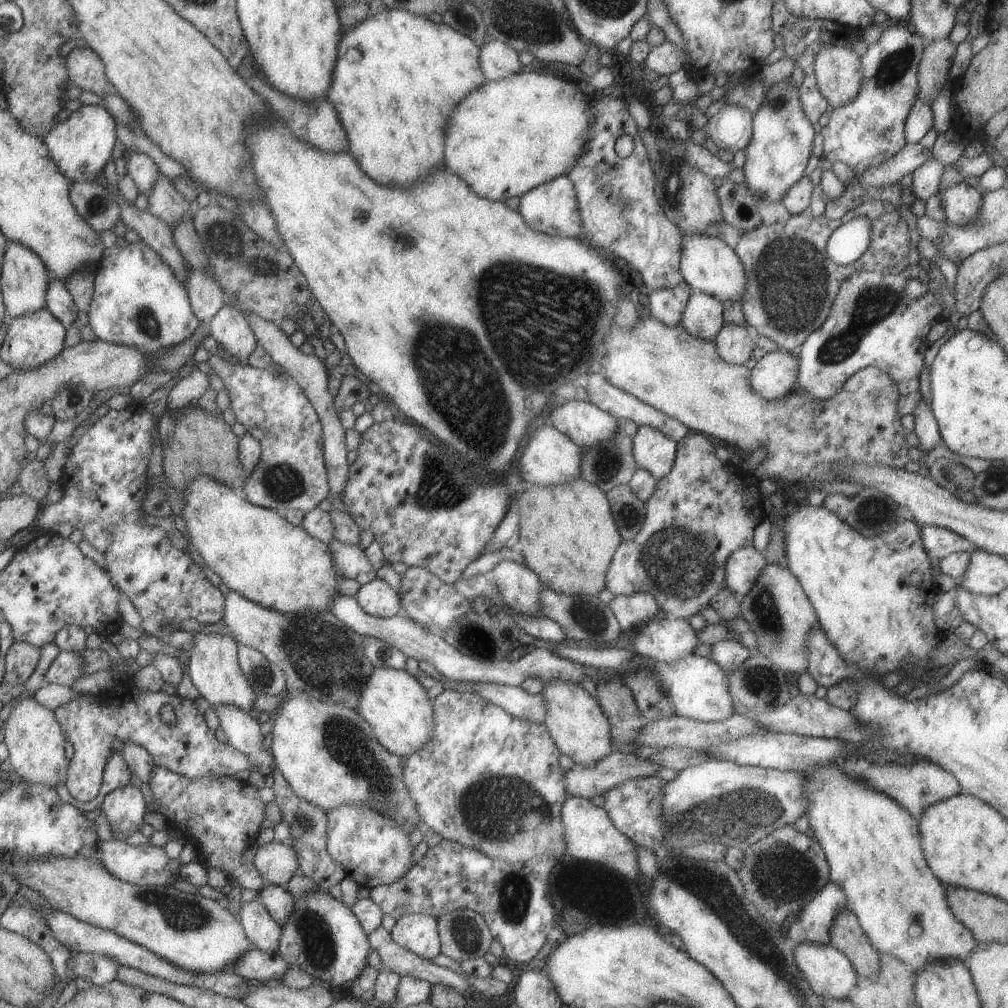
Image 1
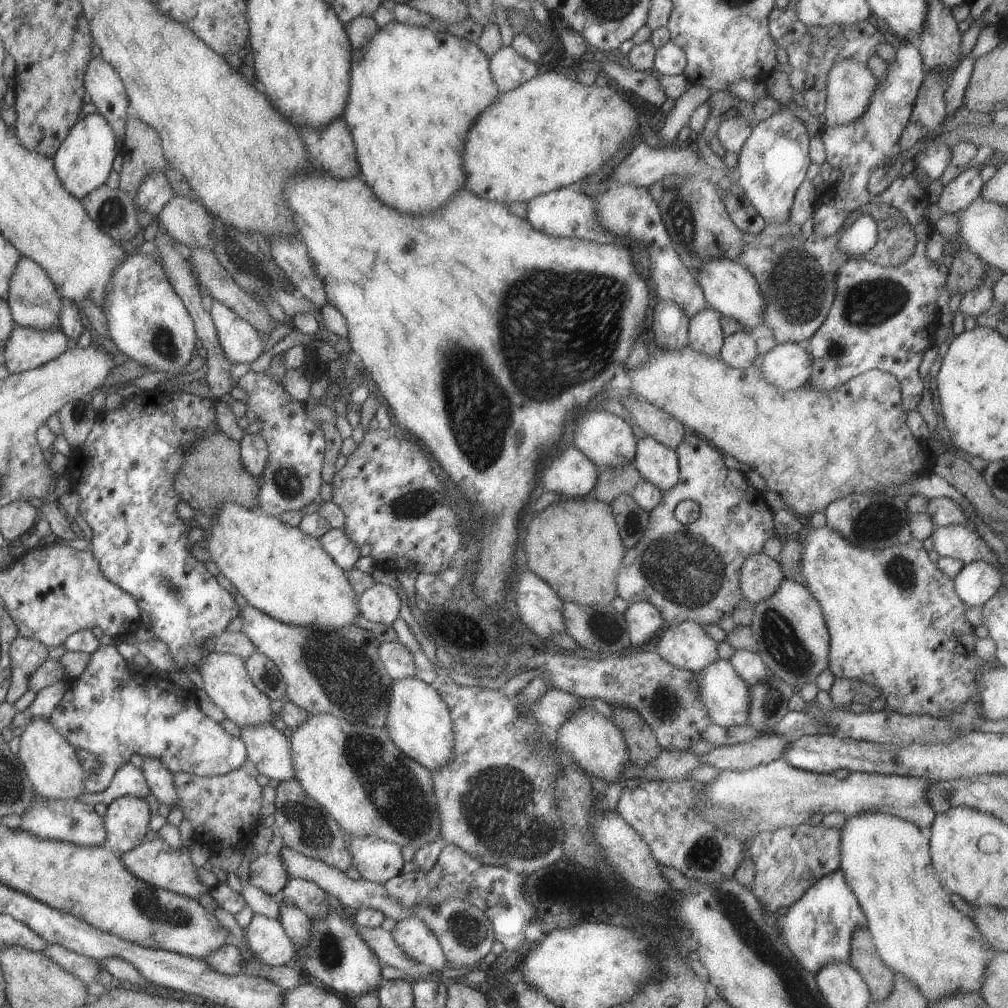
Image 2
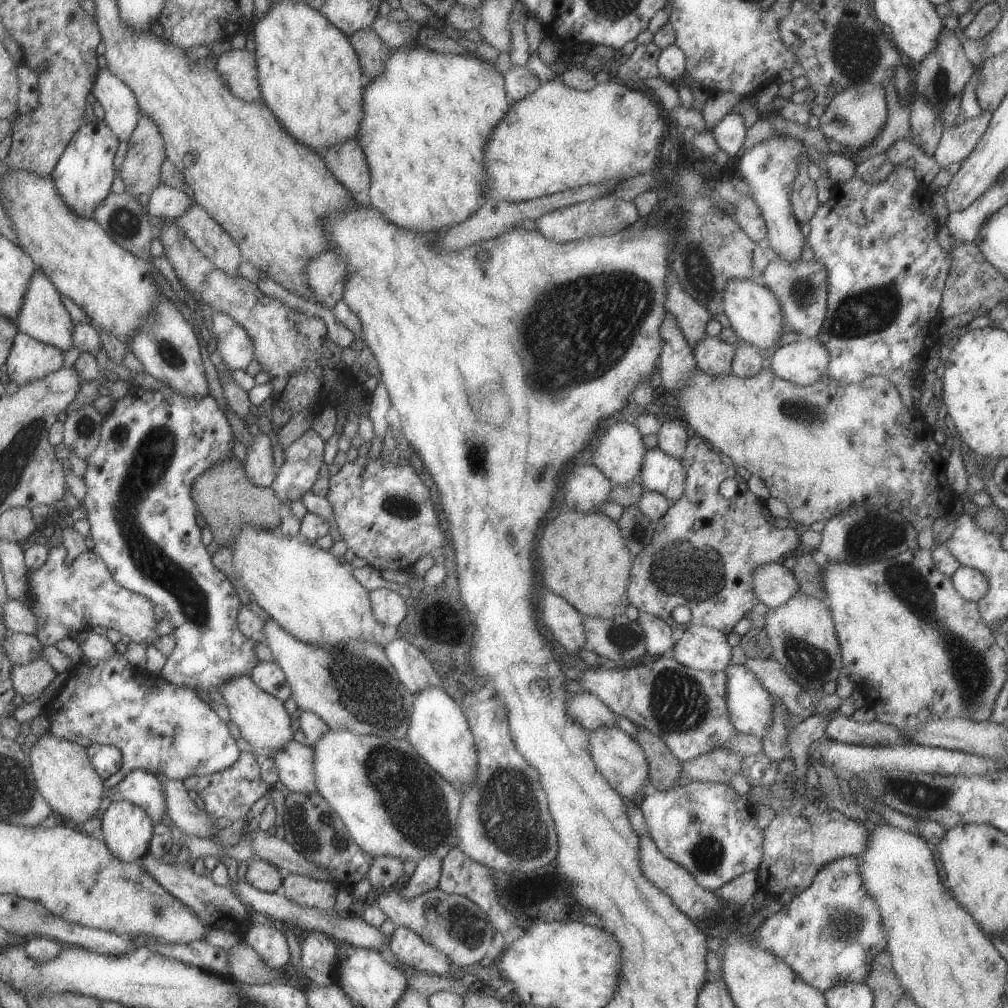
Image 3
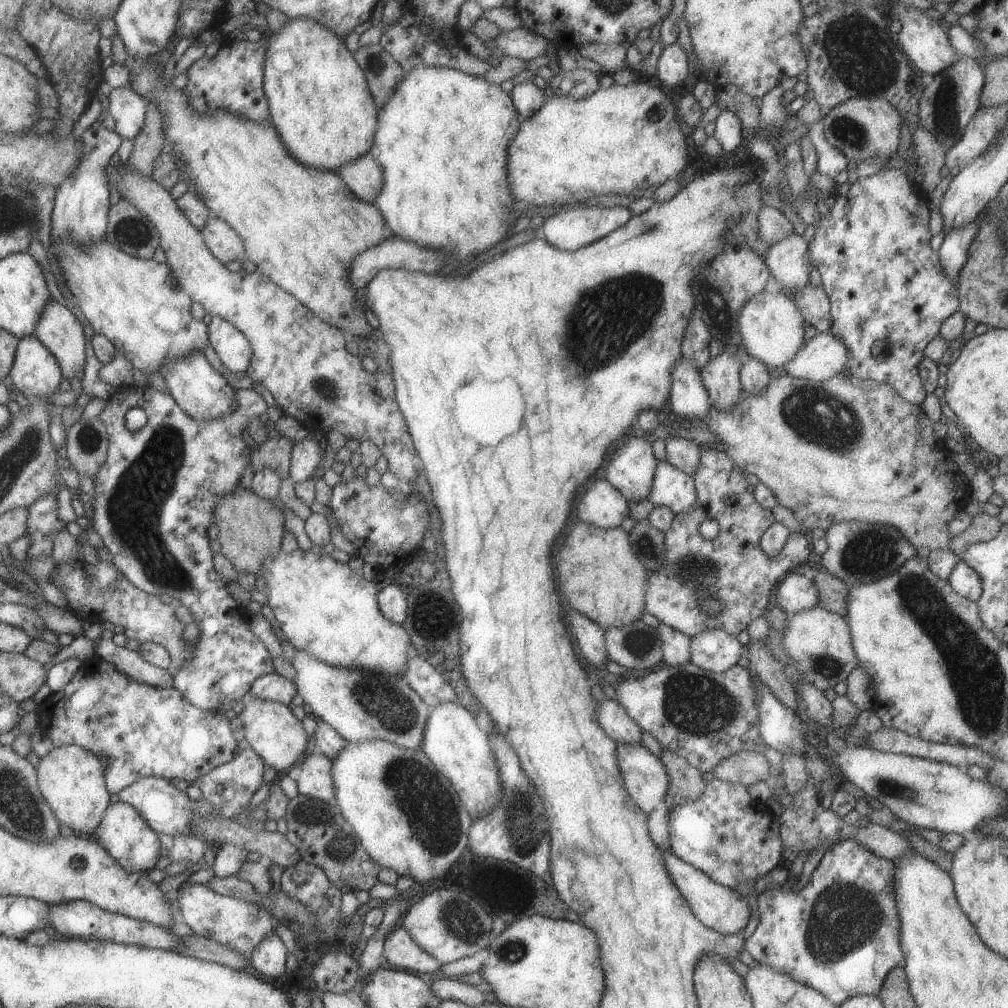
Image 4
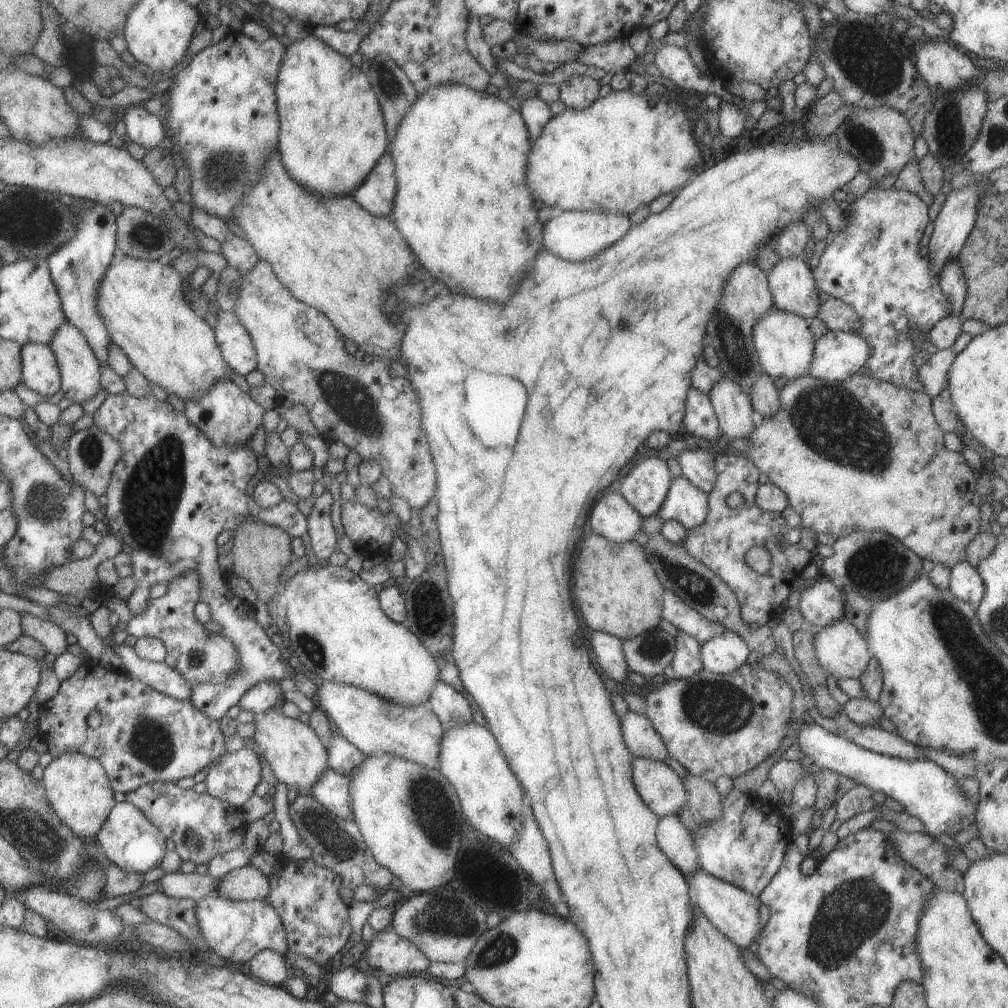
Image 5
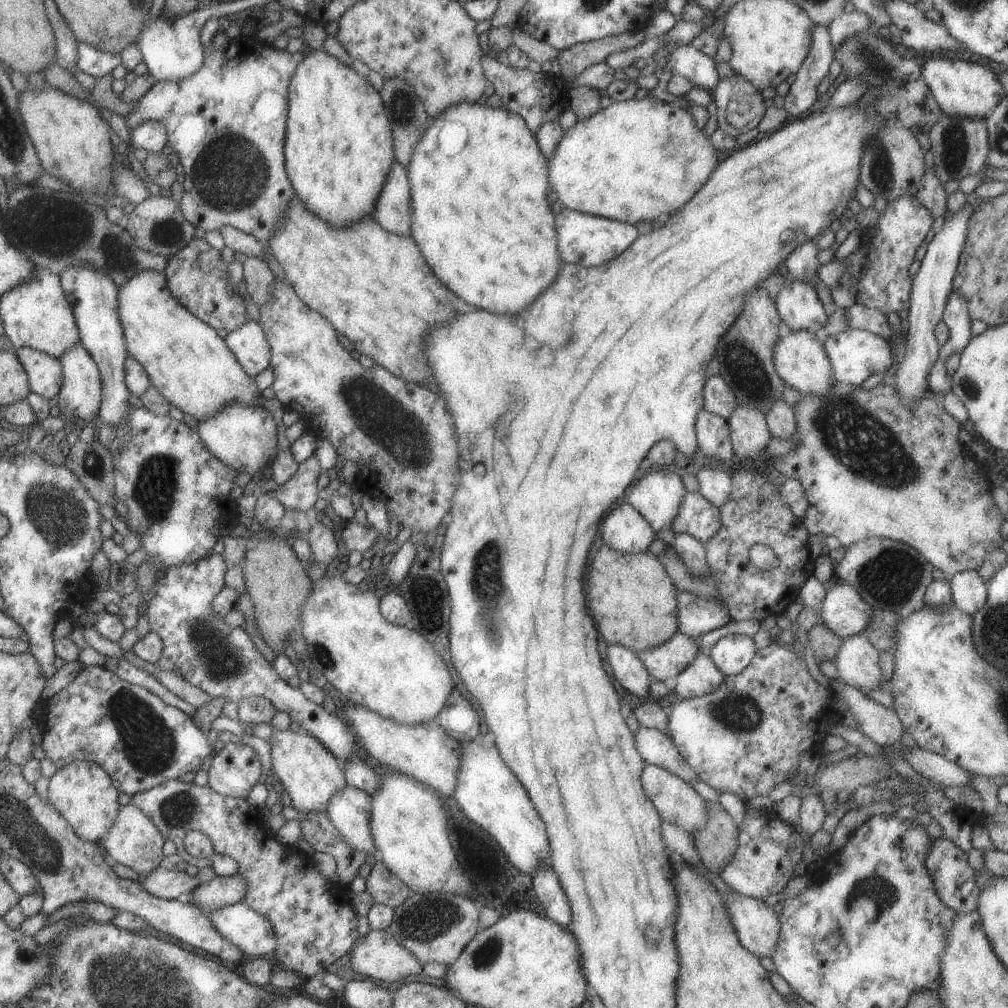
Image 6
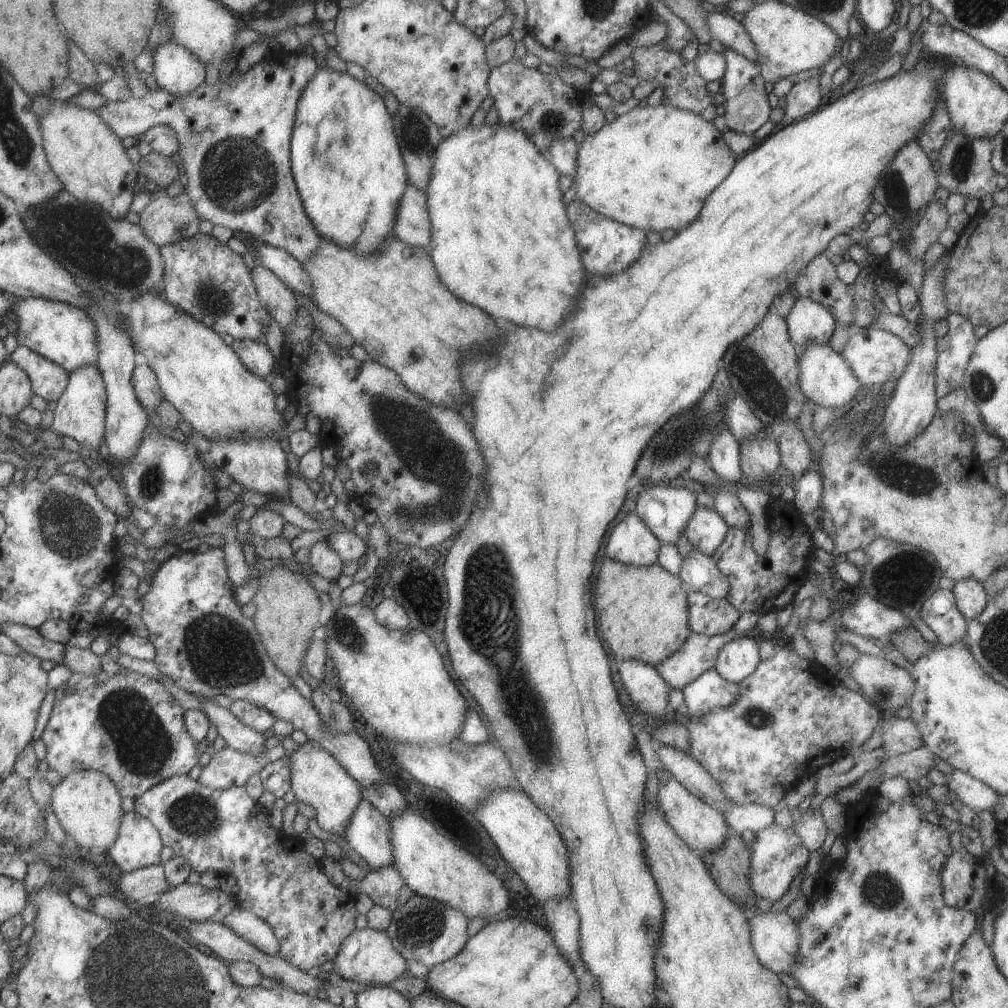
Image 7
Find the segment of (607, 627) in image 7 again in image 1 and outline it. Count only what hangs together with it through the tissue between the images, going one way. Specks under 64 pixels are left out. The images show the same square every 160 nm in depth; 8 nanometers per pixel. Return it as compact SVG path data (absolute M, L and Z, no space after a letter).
M580 476L571 481L555 486L527 485L523 494L513 494L510 508L518 512L518 543L524 564L527 565L542 582L543 587L564 595L596 596L604 588L605 573L611 562L616 546L622 541L615 526L610 502L606 493L585 482Z

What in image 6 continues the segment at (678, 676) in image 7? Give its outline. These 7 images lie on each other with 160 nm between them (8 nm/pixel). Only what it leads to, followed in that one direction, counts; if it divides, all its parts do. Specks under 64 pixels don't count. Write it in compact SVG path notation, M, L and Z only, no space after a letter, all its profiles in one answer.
M678 630L663 644L638 652L636 655L651 679L671 684L699 652L705 652L693 639Z

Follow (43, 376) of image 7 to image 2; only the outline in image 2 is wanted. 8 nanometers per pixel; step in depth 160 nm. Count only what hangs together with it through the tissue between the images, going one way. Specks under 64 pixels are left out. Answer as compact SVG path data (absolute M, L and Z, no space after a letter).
M14 325L4 346L4 366L10 374L43 366L66 351L67 339L57 329Z

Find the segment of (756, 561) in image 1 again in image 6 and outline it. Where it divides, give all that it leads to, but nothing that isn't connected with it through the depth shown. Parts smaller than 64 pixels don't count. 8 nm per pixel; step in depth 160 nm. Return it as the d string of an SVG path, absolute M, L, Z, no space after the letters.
M837 584L825 593L821 618L838 637L861 634L870 624L873 610L853 586Z

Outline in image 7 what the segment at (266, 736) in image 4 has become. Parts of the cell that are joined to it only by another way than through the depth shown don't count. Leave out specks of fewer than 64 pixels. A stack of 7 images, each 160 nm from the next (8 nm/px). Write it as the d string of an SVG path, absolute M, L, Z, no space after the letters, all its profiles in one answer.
M310 741L297 744L296 749L285 755L289 762L290 790L295 795L295 802L302 802L313 807L315 821L325 834L331 832L331 834L343 837L345 826L349 824L349 818L362 798L360 785L347 774L331 754L318 745L312 745L315 744Z

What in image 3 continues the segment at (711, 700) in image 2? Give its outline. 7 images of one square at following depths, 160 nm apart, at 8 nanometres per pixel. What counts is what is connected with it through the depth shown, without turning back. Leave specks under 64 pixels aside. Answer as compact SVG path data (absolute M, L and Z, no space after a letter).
M728 665L723 672L726 676L728 721L731 721L740 734L753 734L763 740L772 721L771 695L763 688L755 675L745 668L745 665Z

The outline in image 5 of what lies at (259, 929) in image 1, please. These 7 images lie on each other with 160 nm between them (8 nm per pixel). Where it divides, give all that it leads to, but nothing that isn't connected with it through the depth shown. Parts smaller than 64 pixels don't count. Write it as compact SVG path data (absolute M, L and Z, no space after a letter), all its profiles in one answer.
M263 949L248 960L249 972L256 979L273 986L282 986L289 974L289 965L285 962L284 954Z

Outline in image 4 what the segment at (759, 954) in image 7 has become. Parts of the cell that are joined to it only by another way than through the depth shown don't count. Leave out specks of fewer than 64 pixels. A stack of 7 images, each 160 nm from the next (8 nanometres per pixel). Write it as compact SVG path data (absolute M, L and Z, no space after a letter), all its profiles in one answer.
M669 851L661 852L665 868L668 870L673 884L690 906L691 912L694 912L697 920L720 935L732 935L743 931L743 928L749 922L751 908L749 901L742 894L731 887L716 883L700 870L677 858L673 853Z

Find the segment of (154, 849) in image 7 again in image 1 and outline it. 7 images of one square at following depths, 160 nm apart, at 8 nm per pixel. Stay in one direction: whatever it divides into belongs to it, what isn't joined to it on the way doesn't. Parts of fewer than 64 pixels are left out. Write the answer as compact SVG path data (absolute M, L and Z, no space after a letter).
M129 783L107 793L100 811L109 823L114 840L125 842L125 838L138 831L143 824L145 800L141 791Z

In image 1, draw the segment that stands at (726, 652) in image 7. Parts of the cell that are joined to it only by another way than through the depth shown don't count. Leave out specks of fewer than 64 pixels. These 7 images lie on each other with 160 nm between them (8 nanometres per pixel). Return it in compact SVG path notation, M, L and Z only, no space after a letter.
M687 619L645 622L639 626L631 638L635 654L647 657L653 662L671 664L693 655L699 644L696 630Z

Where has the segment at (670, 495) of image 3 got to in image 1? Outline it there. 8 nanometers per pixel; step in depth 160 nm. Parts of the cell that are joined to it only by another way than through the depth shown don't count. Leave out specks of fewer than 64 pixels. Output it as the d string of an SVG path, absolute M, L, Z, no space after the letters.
M641 425L630 439L637 468L661 480L673 466L676 442L647 425Z

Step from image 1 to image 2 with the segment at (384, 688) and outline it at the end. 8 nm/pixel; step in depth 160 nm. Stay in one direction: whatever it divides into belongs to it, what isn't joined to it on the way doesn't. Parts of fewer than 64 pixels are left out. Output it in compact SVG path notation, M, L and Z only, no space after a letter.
M415 677L392 680L385 728L393 744L410 759L430 771L451 762L454 756L454 730L447 705L435 687Z

